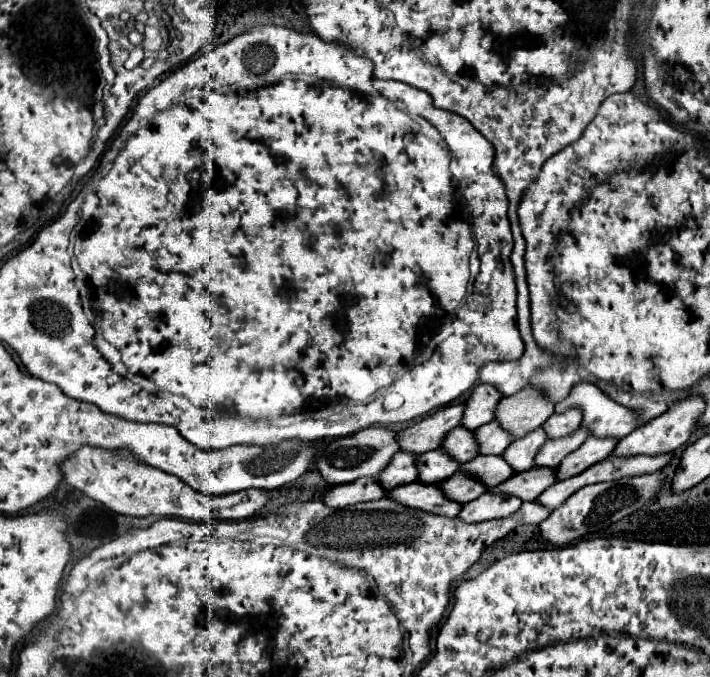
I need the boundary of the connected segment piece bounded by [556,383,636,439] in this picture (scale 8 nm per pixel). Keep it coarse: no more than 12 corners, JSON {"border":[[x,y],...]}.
{"border":[[592,383],[576,385],[556,413],[582,411],[592,437],[622,439],[636,415]]}

